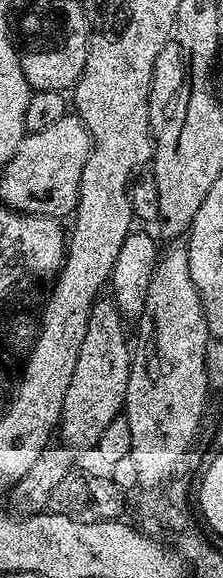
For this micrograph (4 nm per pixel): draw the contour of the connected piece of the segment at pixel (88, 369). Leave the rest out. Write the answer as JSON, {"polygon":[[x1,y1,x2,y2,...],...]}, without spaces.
{"polygon":[[99,298,93,303,93,313,87,322,87,335,83,338,83,346,79,346,79,362,75,362,75,374,71,374,71,383,67,385,67,398,63,398,59,436,66,440,61,439,66,445,92,449,99,442,103,430,107,430,107,425,122,415,131,363,131,336,125,333,125,324,126,317,122,316,112,299]]}

